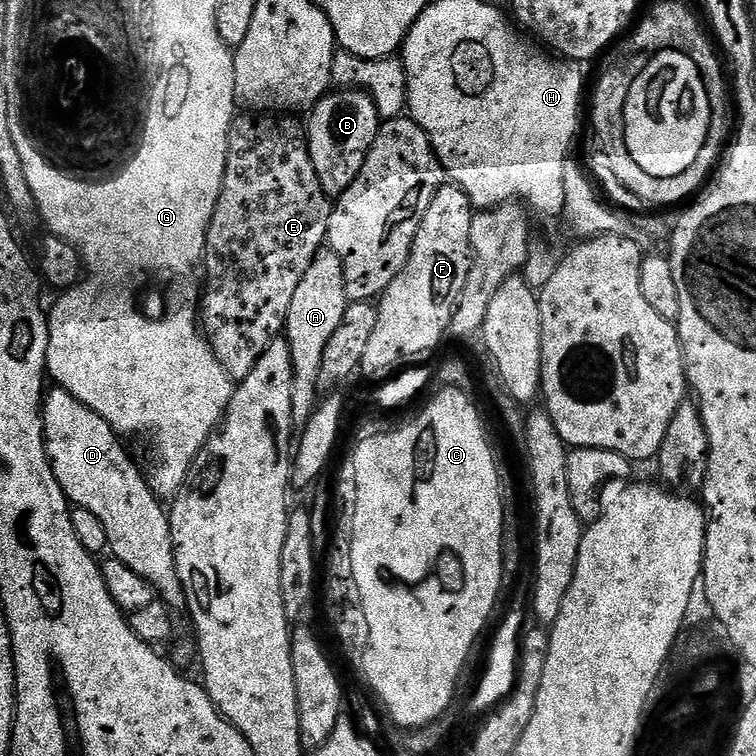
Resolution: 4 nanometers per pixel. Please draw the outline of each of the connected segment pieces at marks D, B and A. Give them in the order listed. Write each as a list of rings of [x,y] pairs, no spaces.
[[[53,387],[44,397],[42,405],[44,418],[44,445],[48,451],[48,461],[52,463],[54,478],[58,478],[58,486],[68,495],[69,501],[77,508],[90,510],[90,514],[98,517],[102,527],[106,529],[108,539],[108,552],[115,559],[120,560],[134,574],[140,574],[154,586],[157,597],[169,604],[174,610],[185,607],[184,587],[178,578],[176,569],[176,555],[174,554],[174,542],[172,541],[172,527],[168,521],[168,512],[162,505],[161,497],[152,491],[149,477],[140,473],[138,465],[132,461],[130,453],[124,449],[125,441],[113,430],[110,422],[94,410],[82,406],[74,394],[70,394],[65,388]]]
[[[332,90],[312,107],[308,118],[309,120],[306,120],[308,149],[310,150],[310,162],[314,162],[314,174],[318,174],[318,182],[322,182],[322,190],[329,198],[341,196],[350,186],[350,182],[358,178],[362,170],[362,162],[366,162],[366,154],[370,146],[374,146],[374,138],[382,123],[378,110],[367,91]]]
[[[325,246],[318,254],[314,254],[314,262],[310,262],[306,278],[302,278],[302,282],[298,284],[298,291],[290,302],[288,320],[284,323],[283,335],[288,341],[290,356],[294,362],[293,425],[305,425],[314,414],[318,397],[322,392],[320,382],[322,356],[326,354],[326,346],[334,338],[338,326],[342,326],[342,318],[346,318],[349,303],[342,258],[338,258],[338,254],[334,254],[332,248]]]

